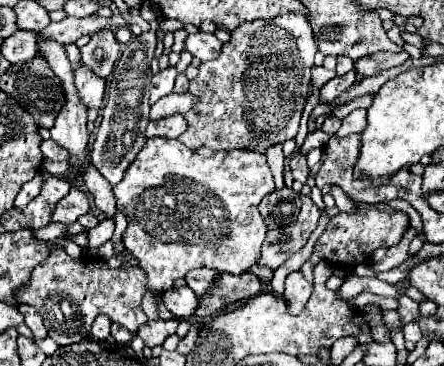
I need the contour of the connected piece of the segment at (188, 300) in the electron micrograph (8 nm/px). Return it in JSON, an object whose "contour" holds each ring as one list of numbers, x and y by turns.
{"contour":[[183,286,183,288,171,288,171,290,163,292,163,304,173,316,189,318,195,312,199,302,197,302,195,292,189,290,187,286]]}

